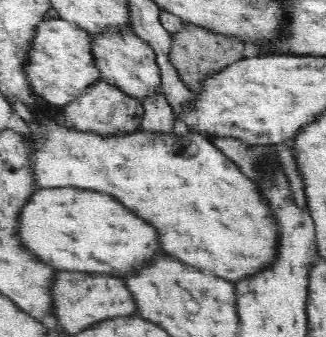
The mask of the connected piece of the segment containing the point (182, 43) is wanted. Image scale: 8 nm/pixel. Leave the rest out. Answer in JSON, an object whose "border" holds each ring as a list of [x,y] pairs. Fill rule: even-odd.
{"border":[[[187,24],[183,32],[173,35],[170,58],[175,68],[177,68],[184,84],[194,94],[199,96],[205,91],[207,79],[215,77],[215,75],[221,73],[225,67],[229,67],[229,65],[245,59],[250,54],[250,47],[243,42]]]}

